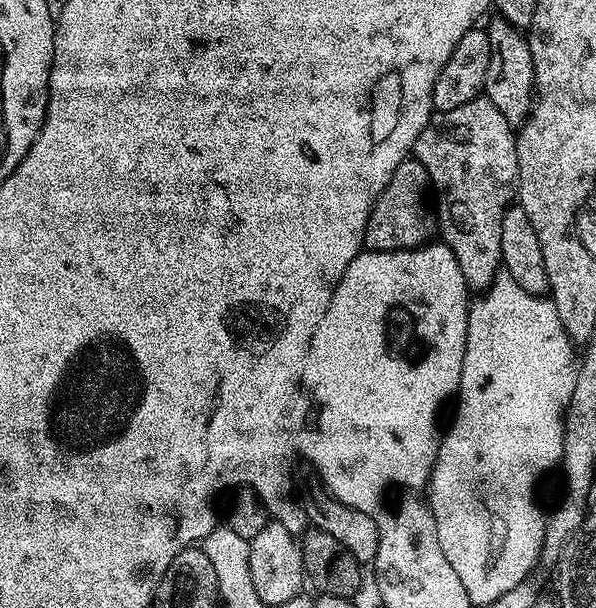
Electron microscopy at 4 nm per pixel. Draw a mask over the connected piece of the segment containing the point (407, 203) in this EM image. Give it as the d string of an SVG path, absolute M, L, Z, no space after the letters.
M409 157L397 165L393 177L389 177L389 185L385 185L381 197L377 197L365 225L363 246L369 251L410 251L412 247L424 246L436 231L437 219L429 202L425 165Z

